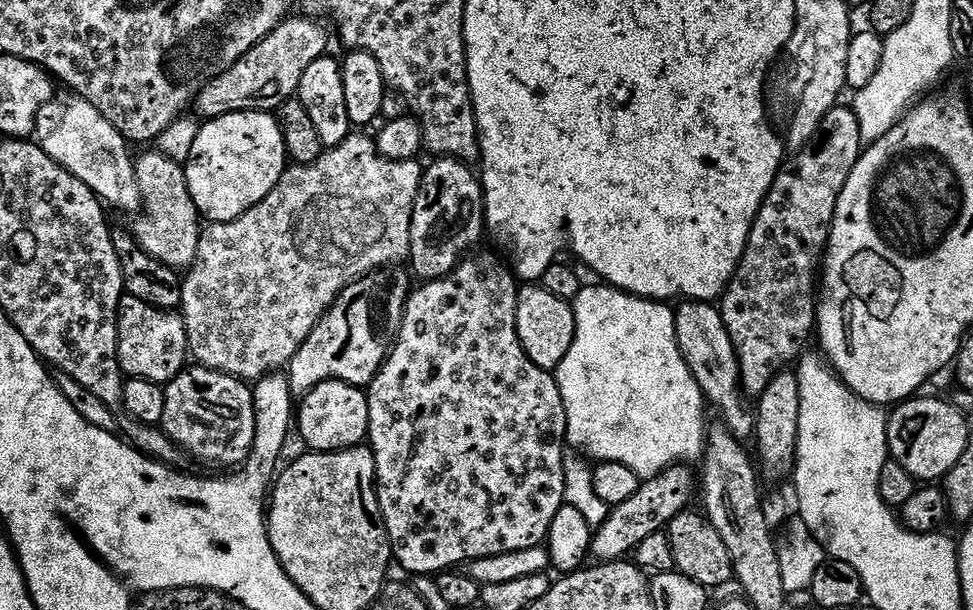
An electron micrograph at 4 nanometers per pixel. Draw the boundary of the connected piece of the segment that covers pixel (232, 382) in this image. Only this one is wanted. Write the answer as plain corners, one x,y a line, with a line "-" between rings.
188,366
185,367
173,380
168,381
163,385
164,390
164,409
162,416
158,421
159,427
164,427
164,432
177,444
180,448
185,448
188,451
188,456
192,460
197,460
197,465
204,468
218,468
221,464
231,464
232,459
241,451
249,448
248,433
250,430
250,413
252,410
252,388
245,381
239,380
237,376
227,376
225,372
216,372
213,368
203,366

